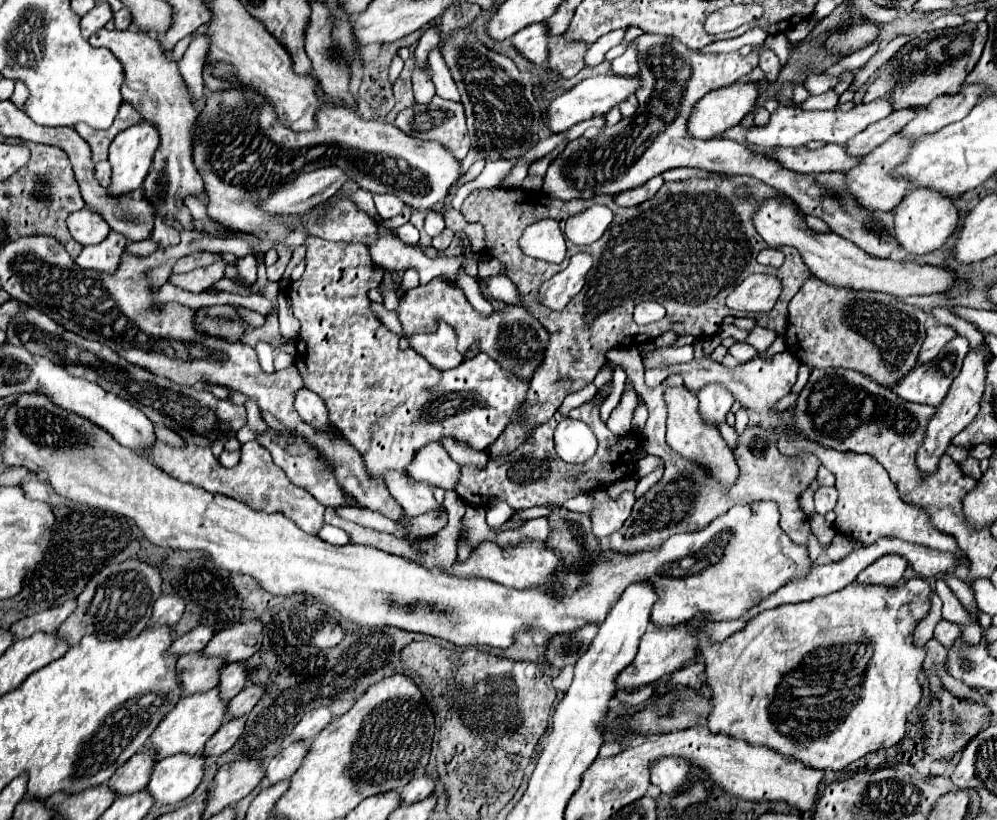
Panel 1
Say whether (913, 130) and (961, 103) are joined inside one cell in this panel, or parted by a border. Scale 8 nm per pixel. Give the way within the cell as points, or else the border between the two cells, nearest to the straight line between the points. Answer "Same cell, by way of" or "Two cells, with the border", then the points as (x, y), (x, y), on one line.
Same cell, by way of (939, 119)

